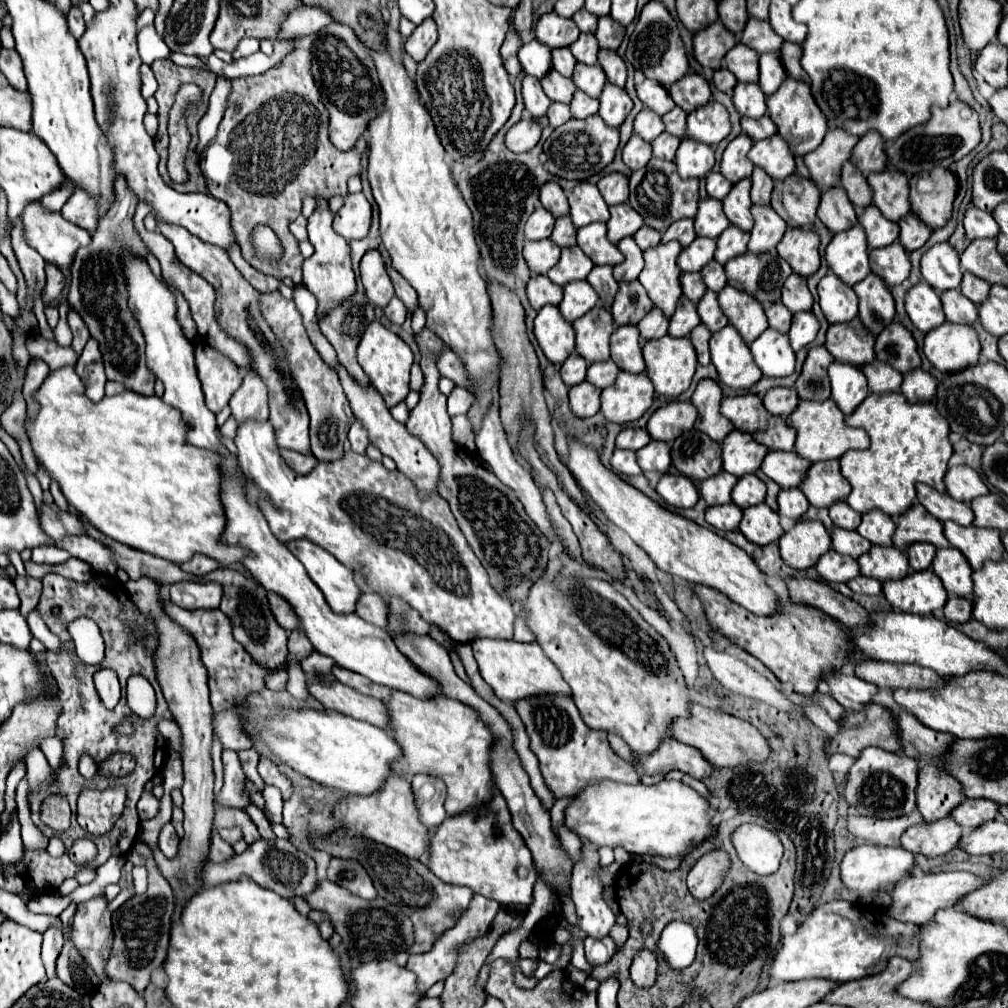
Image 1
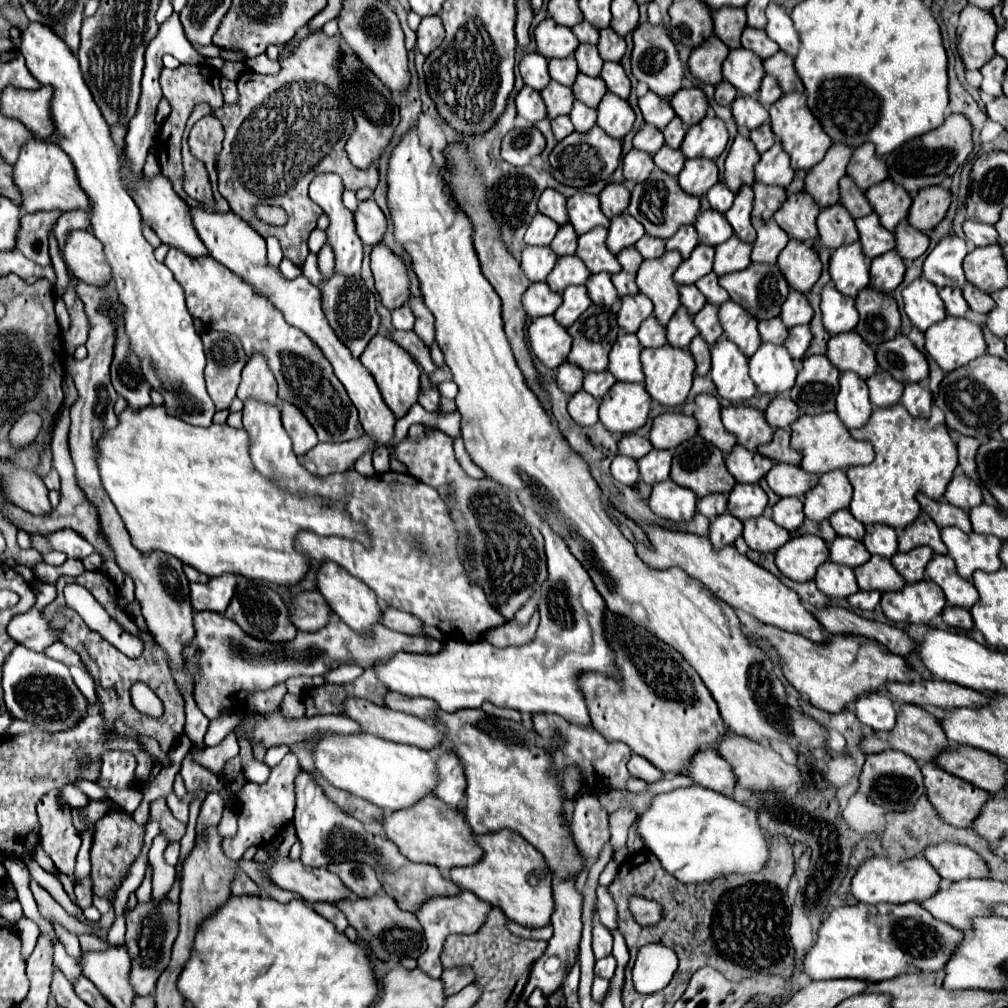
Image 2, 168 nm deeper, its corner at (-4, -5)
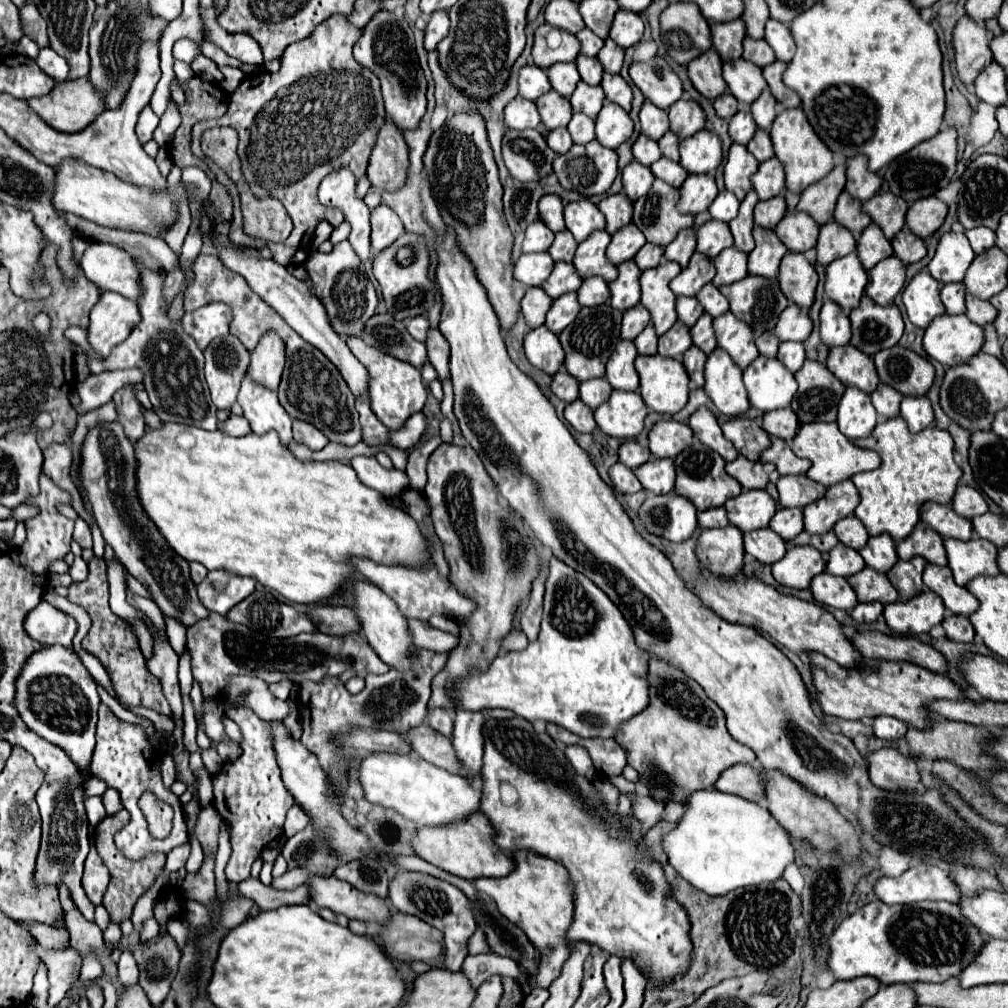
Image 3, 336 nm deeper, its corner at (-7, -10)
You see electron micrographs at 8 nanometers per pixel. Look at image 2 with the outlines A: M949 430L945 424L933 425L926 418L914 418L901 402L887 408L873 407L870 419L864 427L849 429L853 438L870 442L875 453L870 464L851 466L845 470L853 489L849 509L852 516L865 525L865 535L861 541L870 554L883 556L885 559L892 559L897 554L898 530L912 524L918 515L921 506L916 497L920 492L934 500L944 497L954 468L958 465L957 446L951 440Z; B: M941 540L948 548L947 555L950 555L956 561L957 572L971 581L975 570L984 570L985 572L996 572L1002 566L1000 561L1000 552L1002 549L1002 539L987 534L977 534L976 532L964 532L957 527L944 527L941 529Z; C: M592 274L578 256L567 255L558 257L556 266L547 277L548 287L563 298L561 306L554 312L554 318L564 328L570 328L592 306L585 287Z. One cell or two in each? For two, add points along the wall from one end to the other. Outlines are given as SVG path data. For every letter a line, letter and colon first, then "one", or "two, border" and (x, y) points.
A: two, border (865, 525), (877, 522), (890, 525), (897, 530)
B: one
C: two, border (584, 285), (568, 285), (560, 293)

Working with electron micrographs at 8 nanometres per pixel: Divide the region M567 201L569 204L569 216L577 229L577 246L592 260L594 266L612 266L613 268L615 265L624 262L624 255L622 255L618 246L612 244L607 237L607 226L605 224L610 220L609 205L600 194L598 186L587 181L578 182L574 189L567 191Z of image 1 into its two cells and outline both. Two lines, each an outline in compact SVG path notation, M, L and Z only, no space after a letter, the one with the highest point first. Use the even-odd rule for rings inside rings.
M578 182L574 189L567 191L567 201L569 216L576 229L594 222L606 224L610 220L609 205L596 184Z
M594 222L577 229L577 246L594 266L612 266L624 262L624 255L607 237L605 223Z

